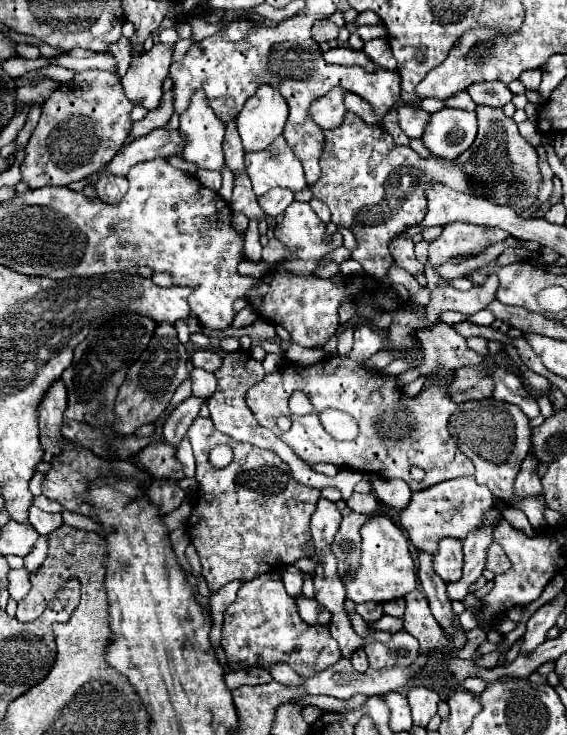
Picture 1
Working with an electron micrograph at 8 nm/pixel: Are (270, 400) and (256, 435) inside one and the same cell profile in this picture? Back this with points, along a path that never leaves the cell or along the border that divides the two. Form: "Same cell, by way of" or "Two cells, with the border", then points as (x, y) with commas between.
Two cells, with the border (266, 374), (264, 379), (260, 380), (260, 383), (249, 389), (246, 402), (259, 425), (270, 429), (283, 443)

